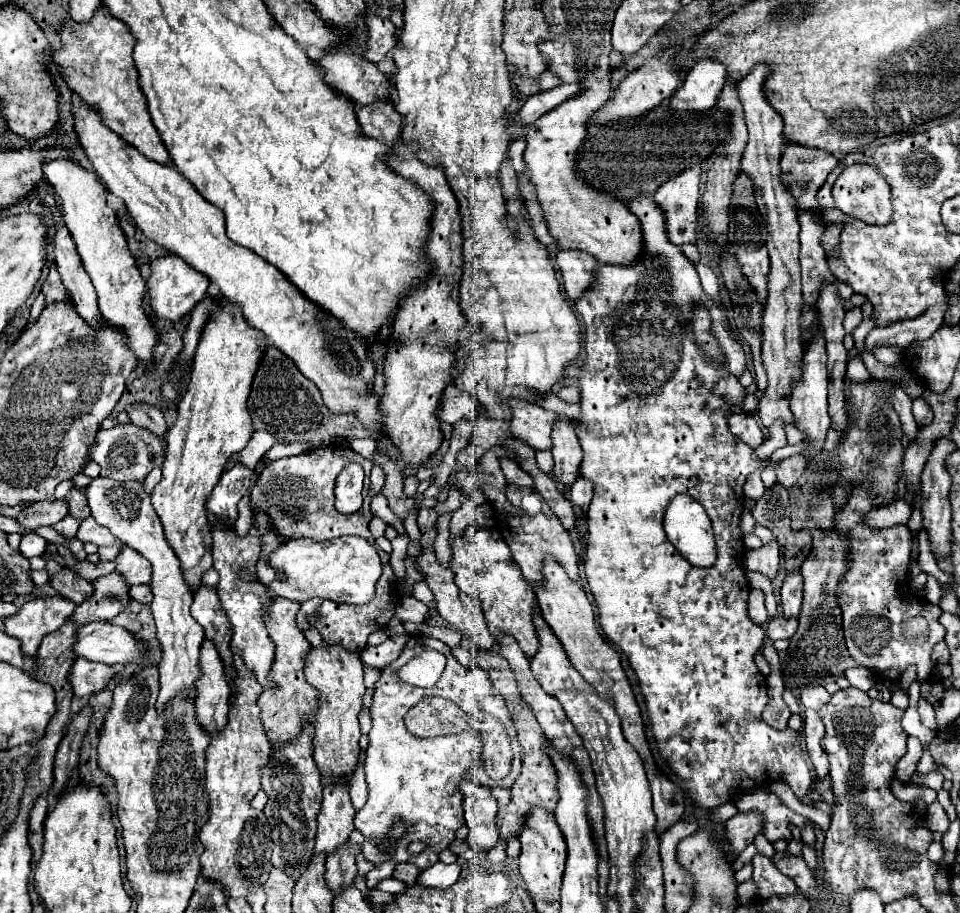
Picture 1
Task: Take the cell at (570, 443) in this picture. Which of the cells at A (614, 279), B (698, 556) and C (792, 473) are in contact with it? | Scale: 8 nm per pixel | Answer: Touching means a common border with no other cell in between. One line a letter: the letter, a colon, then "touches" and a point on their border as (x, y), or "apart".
A: touches (581, 448)
B: apart
C: apart

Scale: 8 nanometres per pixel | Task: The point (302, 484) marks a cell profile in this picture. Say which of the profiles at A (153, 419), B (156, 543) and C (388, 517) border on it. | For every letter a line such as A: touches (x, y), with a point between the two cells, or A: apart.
A: apart
B: apart
C: touches (370, 508)

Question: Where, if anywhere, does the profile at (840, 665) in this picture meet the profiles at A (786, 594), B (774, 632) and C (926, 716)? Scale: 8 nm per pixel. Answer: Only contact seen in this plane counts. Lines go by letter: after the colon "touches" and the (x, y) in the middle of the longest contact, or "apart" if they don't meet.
A: touches (802, 592)
B: touches (796, 628)
C: apart

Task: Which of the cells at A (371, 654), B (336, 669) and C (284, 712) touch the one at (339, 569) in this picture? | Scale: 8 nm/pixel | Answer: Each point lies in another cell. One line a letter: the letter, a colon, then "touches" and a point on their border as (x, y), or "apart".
A: apart
B: apart
C: touches (287, 599)

